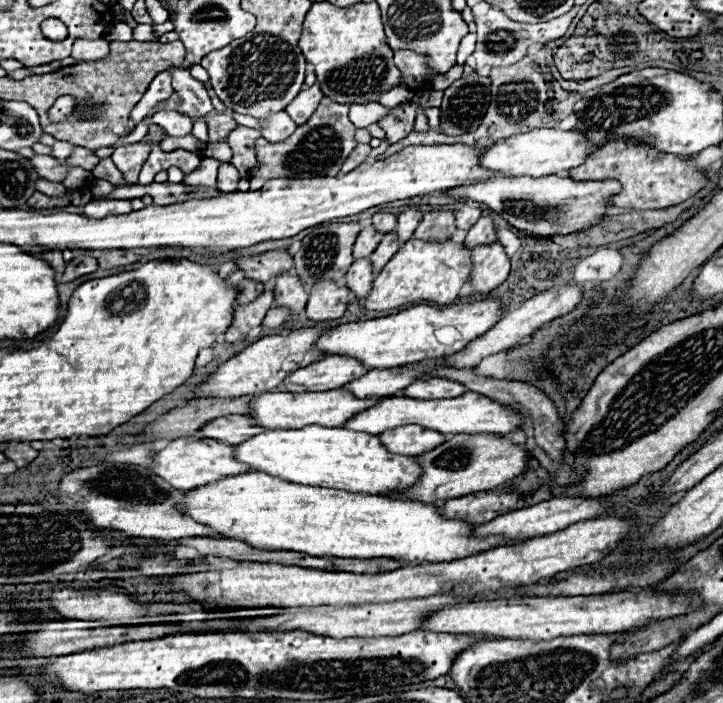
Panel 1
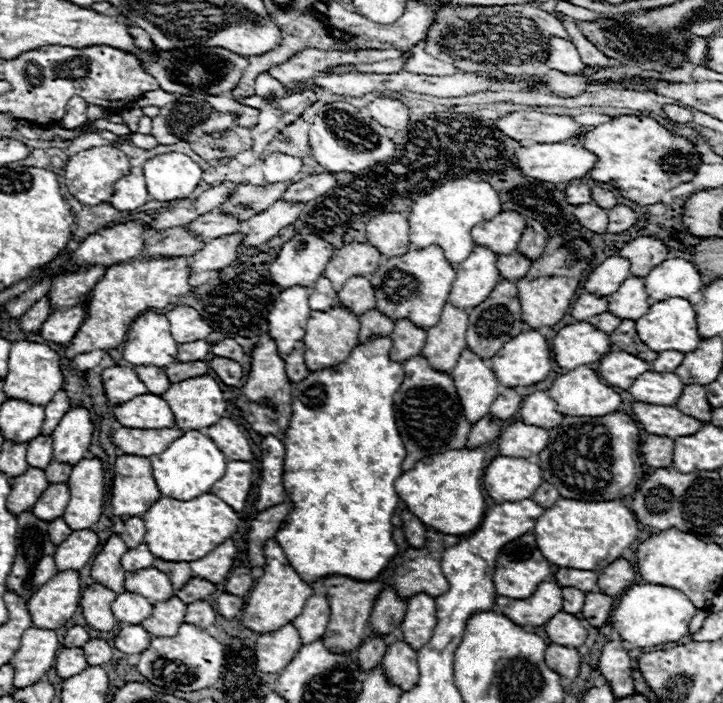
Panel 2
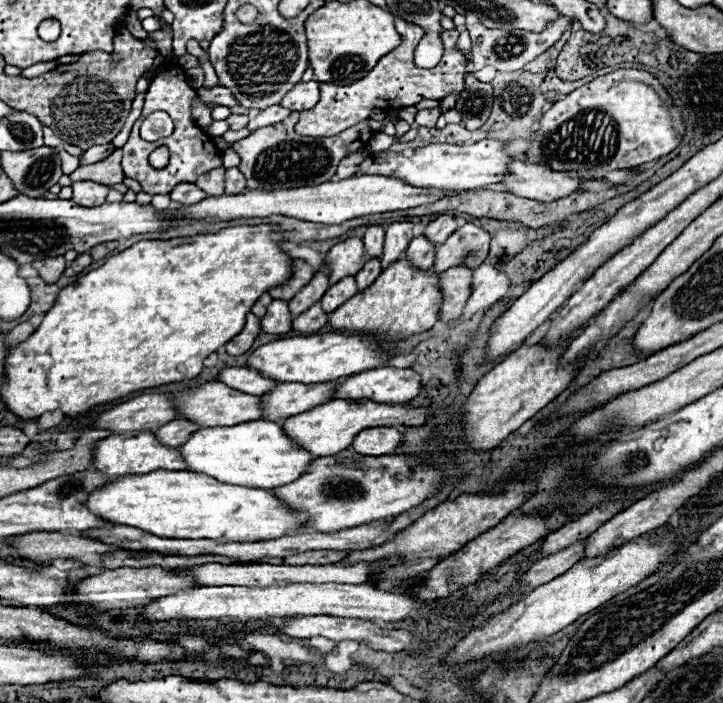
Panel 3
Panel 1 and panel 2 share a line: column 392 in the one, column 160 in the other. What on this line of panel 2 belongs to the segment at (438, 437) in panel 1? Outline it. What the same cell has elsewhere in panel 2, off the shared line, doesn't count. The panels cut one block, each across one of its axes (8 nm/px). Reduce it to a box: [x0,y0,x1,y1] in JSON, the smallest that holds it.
[112,428,184,456]

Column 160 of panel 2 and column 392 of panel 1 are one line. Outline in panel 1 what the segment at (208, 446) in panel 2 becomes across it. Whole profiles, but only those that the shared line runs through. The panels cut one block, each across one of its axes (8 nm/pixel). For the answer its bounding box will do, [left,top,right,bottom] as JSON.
[236,426,422,494]

